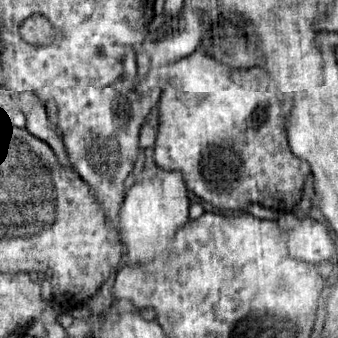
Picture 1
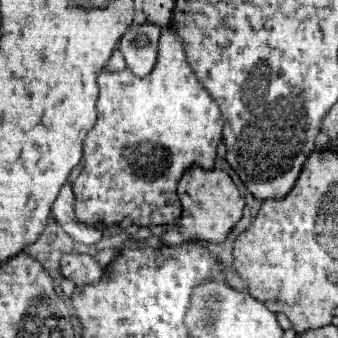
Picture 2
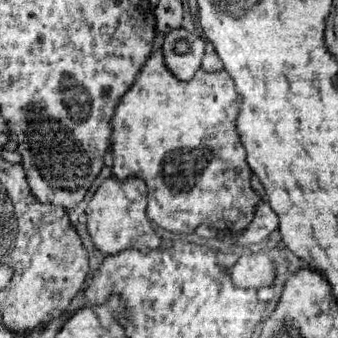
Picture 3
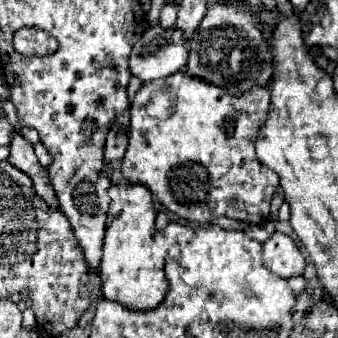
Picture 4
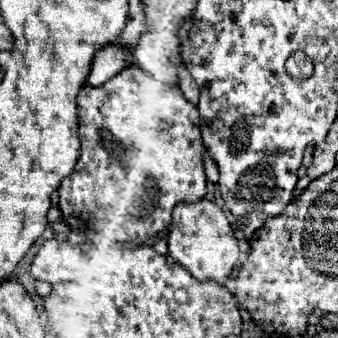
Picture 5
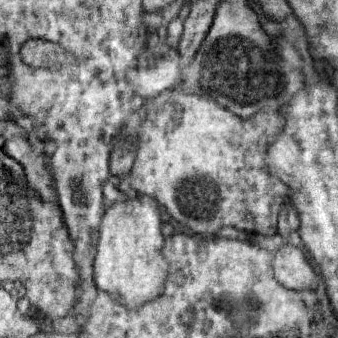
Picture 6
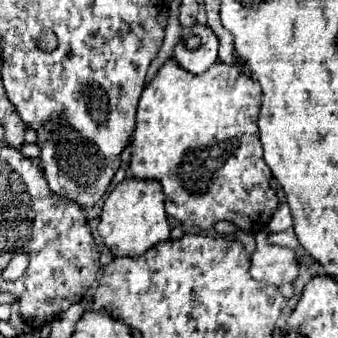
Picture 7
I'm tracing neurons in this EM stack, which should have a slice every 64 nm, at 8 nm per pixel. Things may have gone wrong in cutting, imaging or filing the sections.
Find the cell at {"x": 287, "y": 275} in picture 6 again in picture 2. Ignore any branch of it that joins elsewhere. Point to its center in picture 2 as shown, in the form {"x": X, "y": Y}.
{"x": 82, "y": 270}

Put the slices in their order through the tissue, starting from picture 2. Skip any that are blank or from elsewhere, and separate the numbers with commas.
2, 3, 7, 5, 1, 4, 6

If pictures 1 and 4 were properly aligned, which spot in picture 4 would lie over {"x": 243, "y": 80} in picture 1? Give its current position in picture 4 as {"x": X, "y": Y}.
{"x": 237, "y": 92}

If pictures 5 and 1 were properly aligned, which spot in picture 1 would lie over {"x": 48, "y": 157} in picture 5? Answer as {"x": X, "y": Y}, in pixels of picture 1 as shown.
{"x": 314, "y": 136}

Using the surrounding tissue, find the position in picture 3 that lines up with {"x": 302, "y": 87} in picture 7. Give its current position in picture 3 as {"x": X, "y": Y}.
{"x": 285, "y": 91}

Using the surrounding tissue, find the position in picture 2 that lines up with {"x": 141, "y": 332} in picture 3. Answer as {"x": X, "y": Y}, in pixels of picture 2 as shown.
{"x": 185, "y": 327}

